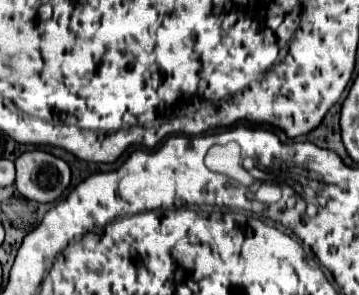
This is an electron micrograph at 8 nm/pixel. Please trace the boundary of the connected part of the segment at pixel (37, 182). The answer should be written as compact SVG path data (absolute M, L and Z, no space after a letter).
M26 150L16 160L16 188L34 202L54 202L70 184L70 166L44 150Z

